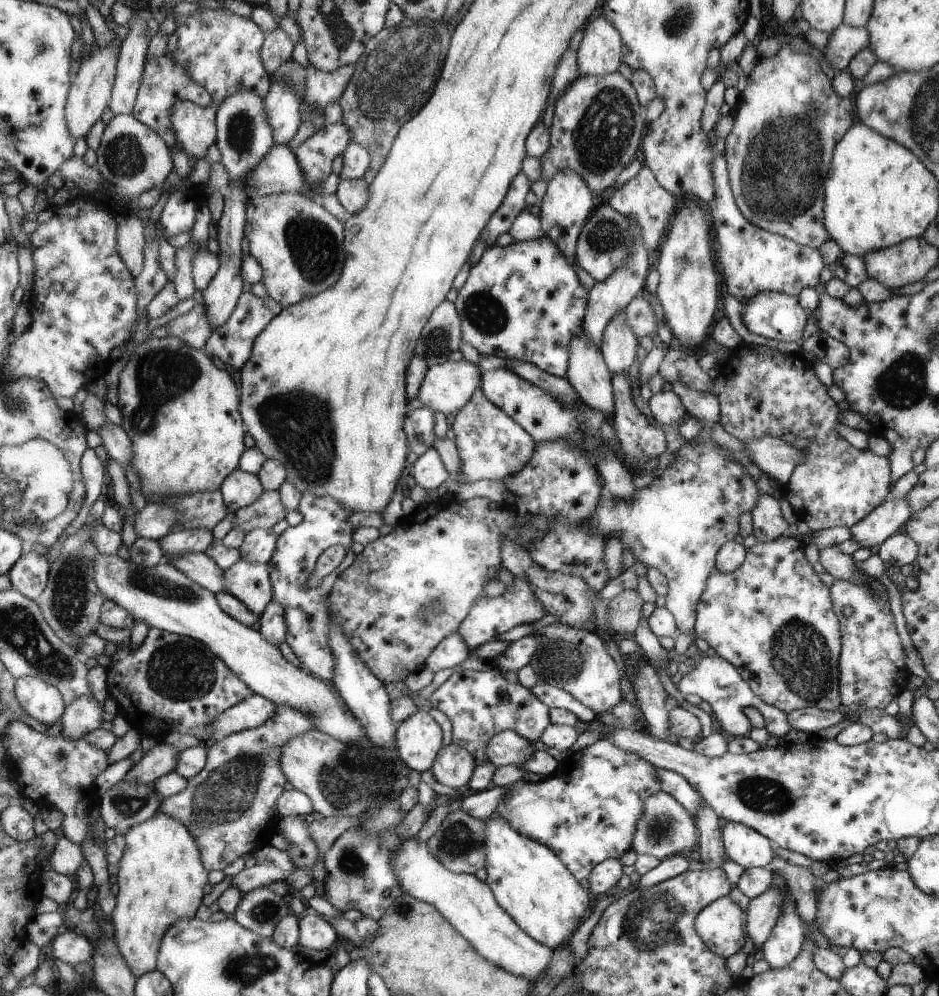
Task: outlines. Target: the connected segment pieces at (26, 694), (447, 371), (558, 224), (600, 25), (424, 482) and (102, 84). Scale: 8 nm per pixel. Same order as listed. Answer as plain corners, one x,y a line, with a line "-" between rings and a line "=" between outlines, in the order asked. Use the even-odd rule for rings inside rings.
24,676
18,679
18,699
28,714
46,724
56,724
69,708
64,690
46,682
42,676
=
466,359
430,366
417,398
434,413
460,411
481,386
481,374
480,367
=
570,168
558,170
558,173
554,174
554,178
547,183
548,190
540,202
540,220
543,232
558,244
558,248
566,254
566,258
570,258
570,264
576,266
574,259
577,253
577,242
580,240
581,231
588,220
588,214
592,214
592,208
594,208
594,190
586,184
582,174
576,174
=
600,12
584,28
584,39
578,48
580,75
602,75
618,71
624,61
620,31
=
433,447
430,450
426,450
416,460
411,472
416,483
427,491
437,489
450,479
449,471
446,470
445,464
442,463
441,455
=
120,40
114,42
114,46
96,48
92,54
82,60
79,73
73,76
73,90
68,102
66,120
77,139
82,137
86,139
94,126
103,119
106,110
111,107
122,48
123,42

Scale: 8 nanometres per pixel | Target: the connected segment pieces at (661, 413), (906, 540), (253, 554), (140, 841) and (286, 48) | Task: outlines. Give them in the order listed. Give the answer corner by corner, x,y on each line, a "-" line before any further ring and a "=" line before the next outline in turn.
669,389
654,393
647,403
658,426
675,426
680,418
688,417
685,404
=
902,530
892,534
880,544
878,556
884,562
886,571
890,567
902,568
916,560
919,549
916,542
=
254,528
239,547
242,559
250,564
266,564
272,559
278,536
271,528
=
162,812
132,826
125,836
126,855
118,875
121,891
113,918
118,928
118,947
138,979
157,970
158,950
166,930
178,918
195,918
203,903
209,871
204,866
198,840
182,822
=
278,27
269,32
261,49
261,59
265,70
273,75
284,62
292,60
294,47
292,40
282,28

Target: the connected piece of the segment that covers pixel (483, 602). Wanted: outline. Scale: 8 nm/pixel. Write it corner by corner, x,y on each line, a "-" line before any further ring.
514,576
513,579
513,583
506,586
504,594
498,597
490,597
483,593
474,602
469,617
459,627
460,636
466,640
469,649
476,649
491,639
494,640
500,635
504,635
518,625
539,621
547,614
544,604
532,592
530,582
524,580
524,578
518,578
518,576

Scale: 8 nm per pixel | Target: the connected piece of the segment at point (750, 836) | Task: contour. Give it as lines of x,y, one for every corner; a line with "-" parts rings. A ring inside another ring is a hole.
728,821
721,834
725,854
745,870
767,867
774,861
778,844
760,832
744,824

